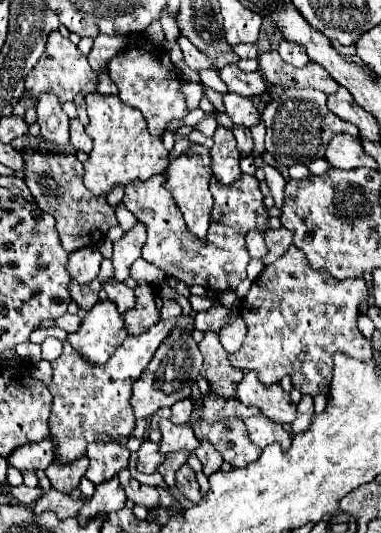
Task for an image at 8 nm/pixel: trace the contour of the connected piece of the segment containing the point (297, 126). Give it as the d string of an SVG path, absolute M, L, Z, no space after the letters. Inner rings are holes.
M286 90L276 102L270 102L262 120L266 124L266 150L284 166L310 164L314 158L322 158L330 140L336 134L348 132L358 136L354 124L344 122L326 106L326 94L320 90Z

